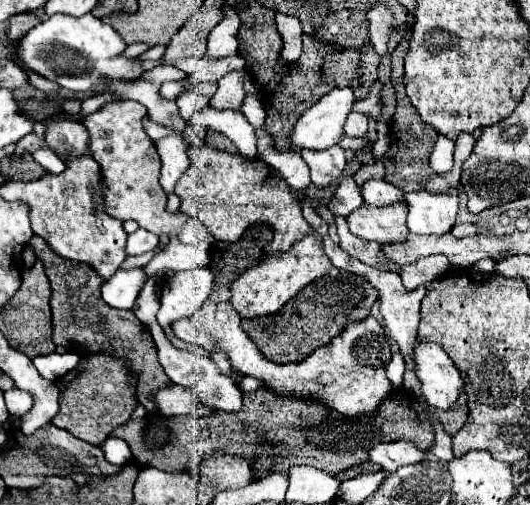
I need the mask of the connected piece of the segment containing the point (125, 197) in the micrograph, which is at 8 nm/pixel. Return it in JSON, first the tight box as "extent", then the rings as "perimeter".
{"extent":[81,100,187,236],"perimeter":[[[113,100],[81,120],[81,124],[85,124],[89,132],[89,154],[99,164],[105,200],[103,206],[105,212],[109,212],[109,216],[121,222],[135,220],[141,228],[157,236],[179,234],[183,224],[187,222],[187,216],[183,212],[169,214],[165,210],[167,196],[159,184],[161,160],[153,140],[145,134],[143,116],[143,104],[133,100]]]}

